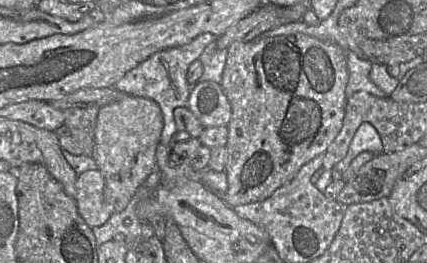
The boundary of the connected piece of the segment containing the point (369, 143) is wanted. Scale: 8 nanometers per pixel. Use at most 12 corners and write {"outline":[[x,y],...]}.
{"outline":[[369,122],[358,127],[346,156],[334,169],[343,174],[363,151],[384,152],[381,137]]}

